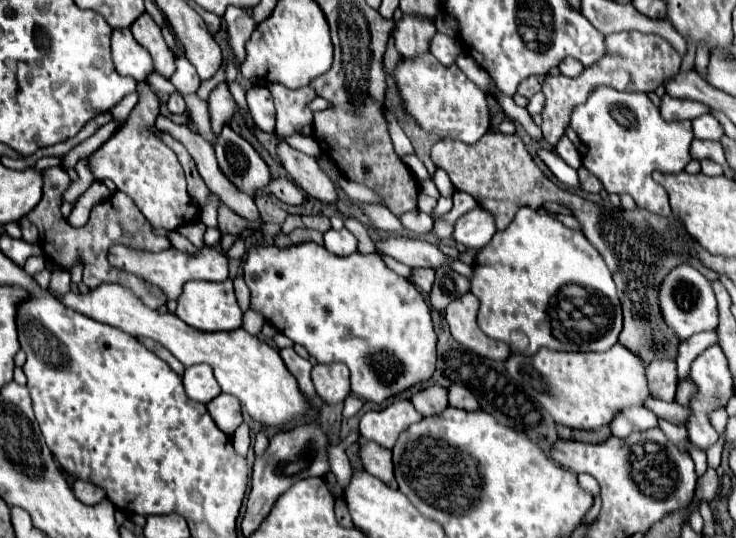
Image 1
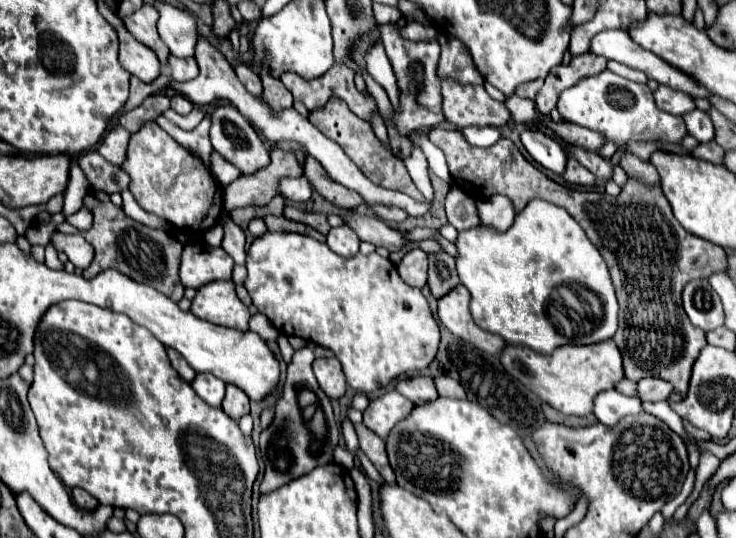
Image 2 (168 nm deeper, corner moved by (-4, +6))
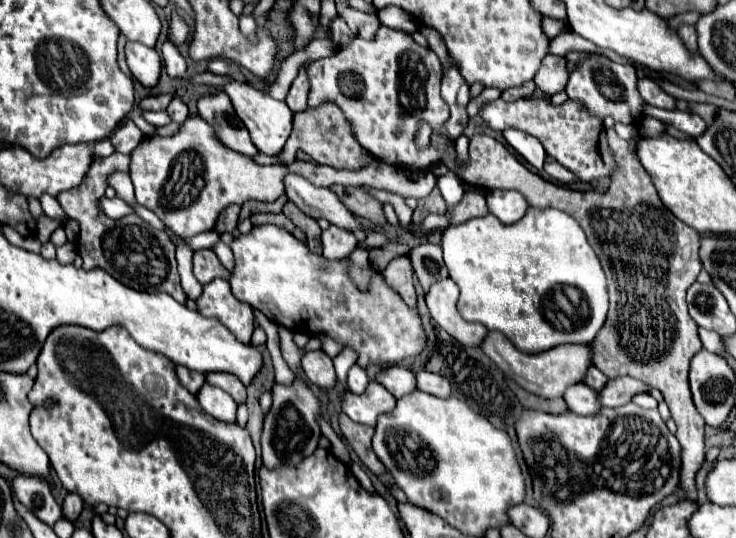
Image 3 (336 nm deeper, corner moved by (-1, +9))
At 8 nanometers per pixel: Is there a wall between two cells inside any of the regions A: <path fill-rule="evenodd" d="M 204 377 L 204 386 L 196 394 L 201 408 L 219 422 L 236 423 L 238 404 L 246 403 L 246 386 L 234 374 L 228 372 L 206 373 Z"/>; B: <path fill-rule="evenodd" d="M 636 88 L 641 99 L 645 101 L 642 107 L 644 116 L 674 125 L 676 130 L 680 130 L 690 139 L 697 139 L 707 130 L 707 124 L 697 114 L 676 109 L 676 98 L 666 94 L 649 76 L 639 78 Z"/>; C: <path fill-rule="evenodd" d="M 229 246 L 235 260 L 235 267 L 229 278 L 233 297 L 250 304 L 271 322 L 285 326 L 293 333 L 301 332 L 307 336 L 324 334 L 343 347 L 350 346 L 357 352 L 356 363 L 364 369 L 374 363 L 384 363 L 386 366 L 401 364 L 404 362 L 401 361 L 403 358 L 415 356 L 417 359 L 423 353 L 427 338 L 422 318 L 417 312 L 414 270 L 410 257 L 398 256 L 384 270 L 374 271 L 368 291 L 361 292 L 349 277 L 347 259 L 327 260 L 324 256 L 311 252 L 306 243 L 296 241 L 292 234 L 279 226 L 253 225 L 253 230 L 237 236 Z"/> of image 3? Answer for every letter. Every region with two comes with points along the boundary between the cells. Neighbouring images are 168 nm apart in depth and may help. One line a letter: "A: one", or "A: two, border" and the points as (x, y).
A: two, border (205, 383), (223, 389), (237, 405)
B: two, border (645, 105), (650, 104), (661, 108), (675, 109)
C: two, border (380, 271), (382, 279), (402, 301), (406, 305), (416, 307)

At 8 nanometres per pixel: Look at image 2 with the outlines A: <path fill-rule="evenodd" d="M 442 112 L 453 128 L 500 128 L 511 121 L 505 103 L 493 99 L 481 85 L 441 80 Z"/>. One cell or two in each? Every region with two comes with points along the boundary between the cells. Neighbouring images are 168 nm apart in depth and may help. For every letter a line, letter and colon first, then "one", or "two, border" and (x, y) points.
A: one

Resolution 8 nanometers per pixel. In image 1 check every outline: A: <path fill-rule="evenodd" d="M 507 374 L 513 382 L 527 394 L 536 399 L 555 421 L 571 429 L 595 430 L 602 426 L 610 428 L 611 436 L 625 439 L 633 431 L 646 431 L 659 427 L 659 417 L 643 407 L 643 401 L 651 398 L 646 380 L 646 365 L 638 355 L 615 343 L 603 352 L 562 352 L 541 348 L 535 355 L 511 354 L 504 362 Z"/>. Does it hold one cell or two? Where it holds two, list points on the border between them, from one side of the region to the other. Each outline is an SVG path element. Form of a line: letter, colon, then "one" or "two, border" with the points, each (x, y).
A: two, border (642, 406), (632, 404), (621, 407), (614, 414), (608, 425)

